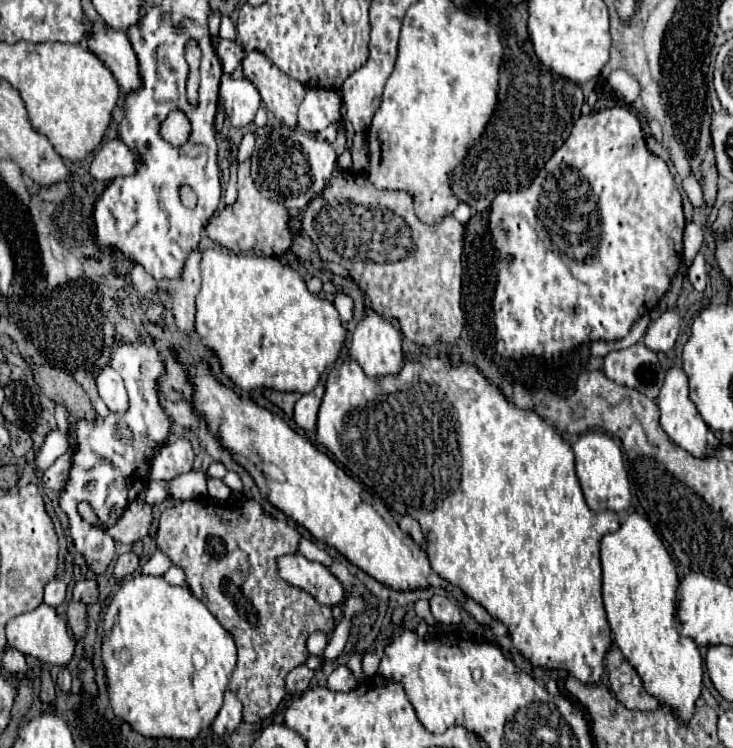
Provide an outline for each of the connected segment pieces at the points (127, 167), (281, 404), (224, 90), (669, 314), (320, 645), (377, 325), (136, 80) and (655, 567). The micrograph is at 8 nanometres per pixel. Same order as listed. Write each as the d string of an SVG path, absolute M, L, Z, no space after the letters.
M121 139L103 143L91 163L91 175L97 181L113 181L115 177L135 175L135 169L137 157Z
M271 391L271 393L269 393L269 401L275 403L279 409L283 409L283 413L285 413L287 417L293 415L293 405L295 405L295 401L297 401L299 397L301 397L299 393L281 393L281 391Z
M223 75L219 95L223 99L225 115L235 127L245 127L255 119L255 113L261 105L261 95L251 81Z
M669 309L661 315L661 319L657 319L645 333L643 343L647 345L647 349L659 353L667 353L673 349L675 339L679 333L679 315L675 309Z
M315 631L315 633L311 633L309 639L307 639L307 649L309 649L311 655L323 653L325 645L327 645L327 635L325 635L323 631Z
M369 309L367 317L353 331L349 355L361 365L367 377L395 375L403 365L401 333L391 321Z
M91 25L91 39L87 39L89 49L103 61L103 65L117 79L121 93L133 93L141 89L137 55L123 31L111 31L107 25Z
M633 513L619 531L603 537L601 565L603 603L615 645L619 645L625 659L637 669L647 693L669 705L677 711L679 719L687 723L695 711L695 701L701 695L703 659L695 641L677 631L675 609L679 579L671 555L649 521Z

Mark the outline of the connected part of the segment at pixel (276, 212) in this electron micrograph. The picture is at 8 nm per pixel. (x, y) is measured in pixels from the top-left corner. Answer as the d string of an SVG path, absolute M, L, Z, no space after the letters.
M249 159L243 161L237 169L237 201L233 205L227 205L221 213L213 215L207 225L207 235L219 243L225 249L231 249L235 253L239 251L257 251L267 257L271 255L283 255L289 251L293 235L289 231L289 213L283 205L275 201L267 201L257 185L251 179L249 173Z

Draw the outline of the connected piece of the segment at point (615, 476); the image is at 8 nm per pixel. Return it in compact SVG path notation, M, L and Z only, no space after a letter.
M583 433L573 443L573 453L575 453L575 471L577 471L587 505L593 511L627 509L631 501L629 481L627 481L627 471L623 467L623 453L619 445L613 441L613 437L607 433Z

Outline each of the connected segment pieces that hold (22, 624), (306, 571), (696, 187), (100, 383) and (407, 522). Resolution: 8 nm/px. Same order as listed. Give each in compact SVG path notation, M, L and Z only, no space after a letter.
M41 603L37 609L33 609L29 613L21 613L17 617L13 617L7 623L7 643L11 647L19 649L21 653L39 659L41 663L49 663L49 665L57 665L57 667L67 665L75 651L75 639L67 631L65 619L53 607L49 607L45 603Z
M291 553L283 555L277 561L279 575L299 587L311 593L319 603L331 607L331 605L341 605L345 601L345 589L339 583L339 579L321 563L309 561L301 553Z
M695 177L685 179L683 189L685 189L685 193L687 193L687 197L689 197L689 201L691 201L691 205L695 209L705 209L707 207L705 197L703 197L703 189L701 189L701 185L699 185L699 181Z
M105 367L99 377L97 377L97 391L99 397L105 401L105 405L115 411L115 413L125 413L127 411L127 391L123 385L123 379L115 369Z
M403 515L403 517L399 519L399 527L401 527L405 533L409 533L409 535L413 537L413 541L415 541L415 543L419 543L421 547L425 545L425 537L423 537L423 531L421 531L419 523L417 523L413 517L409 517L409 515Z

